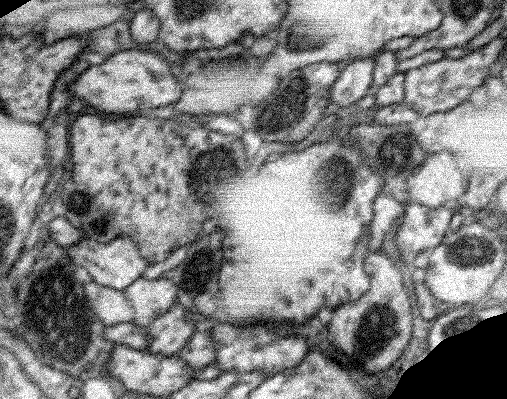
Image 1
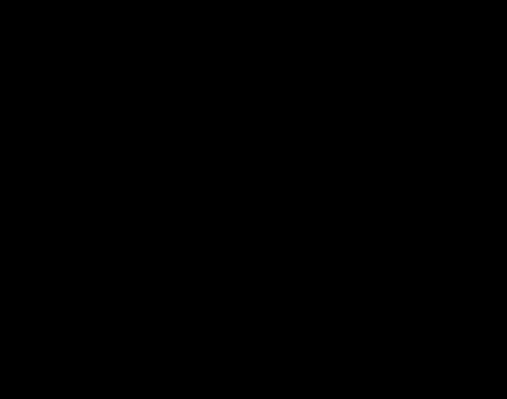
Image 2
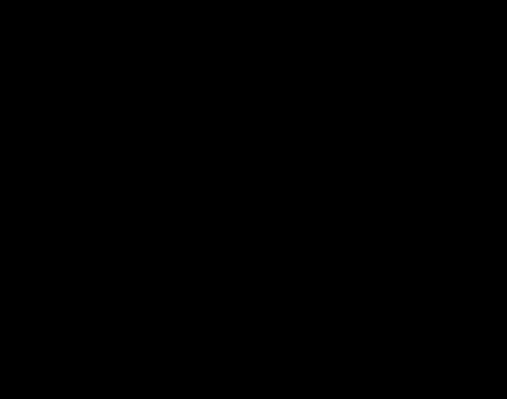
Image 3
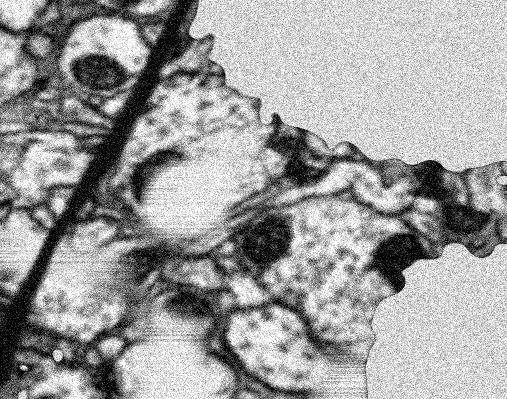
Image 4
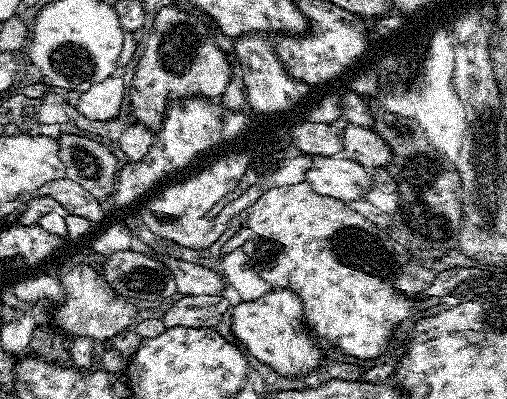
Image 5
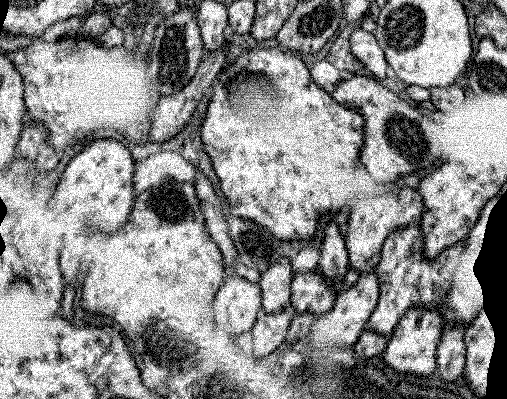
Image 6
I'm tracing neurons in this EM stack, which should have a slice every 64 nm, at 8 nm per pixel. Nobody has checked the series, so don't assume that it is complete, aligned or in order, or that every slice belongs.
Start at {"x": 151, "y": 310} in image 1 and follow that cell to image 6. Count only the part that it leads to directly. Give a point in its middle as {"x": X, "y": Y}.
{"x": 275, "y": 282}

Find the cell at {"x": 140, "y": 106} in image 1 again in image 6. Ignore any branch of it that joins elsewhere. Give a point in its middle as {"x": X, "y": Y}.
{"x": 93, "y": 189}

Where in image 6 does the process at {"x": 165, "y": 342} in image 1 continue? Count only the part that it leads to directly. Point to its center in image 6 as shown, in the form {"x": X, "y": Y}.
{"x": 309, "y": 293}

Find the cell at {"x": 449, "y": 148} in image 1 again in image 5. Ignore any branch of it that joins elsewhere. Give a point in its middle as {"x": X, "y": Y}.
{"x": 14, "y": 165}

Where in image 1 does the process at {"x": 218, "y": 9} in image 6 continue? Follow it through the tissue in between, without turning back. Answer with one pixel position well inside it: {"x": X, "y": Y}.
{"x": 354, "y": 81}

